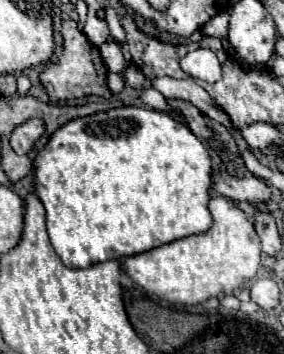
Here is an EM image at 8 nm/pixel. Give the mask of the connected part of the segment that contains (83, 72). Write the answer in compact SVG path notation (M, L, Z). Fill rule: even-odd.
M64 19L60 23L60 33L62 33L62 55L54 65L46 65L40 73L40 83L44 85L48 97L52 101L66 101L66 99L76 99L76 97L86 97L86 95L98 95L102 99L110 99L112 93L108 91L106 85L106 67L102 63L102 57L98 49L86 39L84 33L76 29L76 21Z

